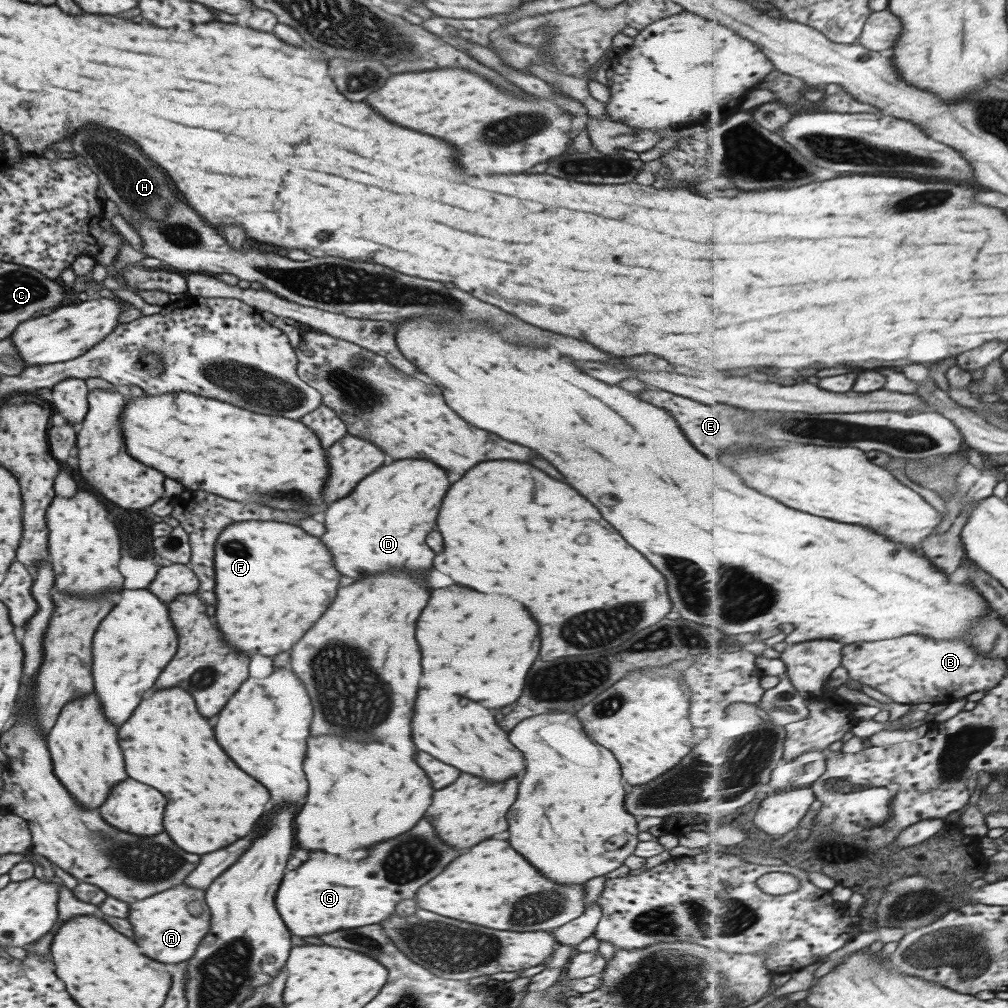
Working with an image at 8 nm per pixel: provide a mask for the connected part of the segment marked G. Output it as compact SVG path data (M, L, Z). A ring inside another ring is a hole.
M421 818L409 832L373 844L373 848L365 850L365 856L361 860L341 858L325 852L307 852L307 860L283 876L275 894L275 908L293 936L315 936L315 934L319 936L341 928L378 924L394 914L395 905L399 900L413 899L415 890L421 884L437 876L443 870L443 866L447 866L457 856L459 852L443 844L435 836L433 826L425 818Z

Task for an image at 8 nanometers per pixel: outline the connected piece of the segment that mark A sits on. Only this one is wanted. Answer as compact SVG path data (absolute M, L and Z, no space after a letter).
M185 884L133 902L129 906L127 920L133 926L133 940L139 950L145 952L147 958L172 966L191 959L197 945L209 930L209 910L203 900L203 890L189 888Z

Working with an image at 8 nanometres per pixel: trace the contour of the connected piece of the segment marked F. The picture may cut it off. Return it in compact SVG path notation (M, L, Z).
M270 520L232 522L217 535L213 545L214 588L217 598L215 624L229 646L245 654L275 656L289 650L303 632L325 612L339 586L339 574L331 564L331 554L319 537L305 534L289 523Z

